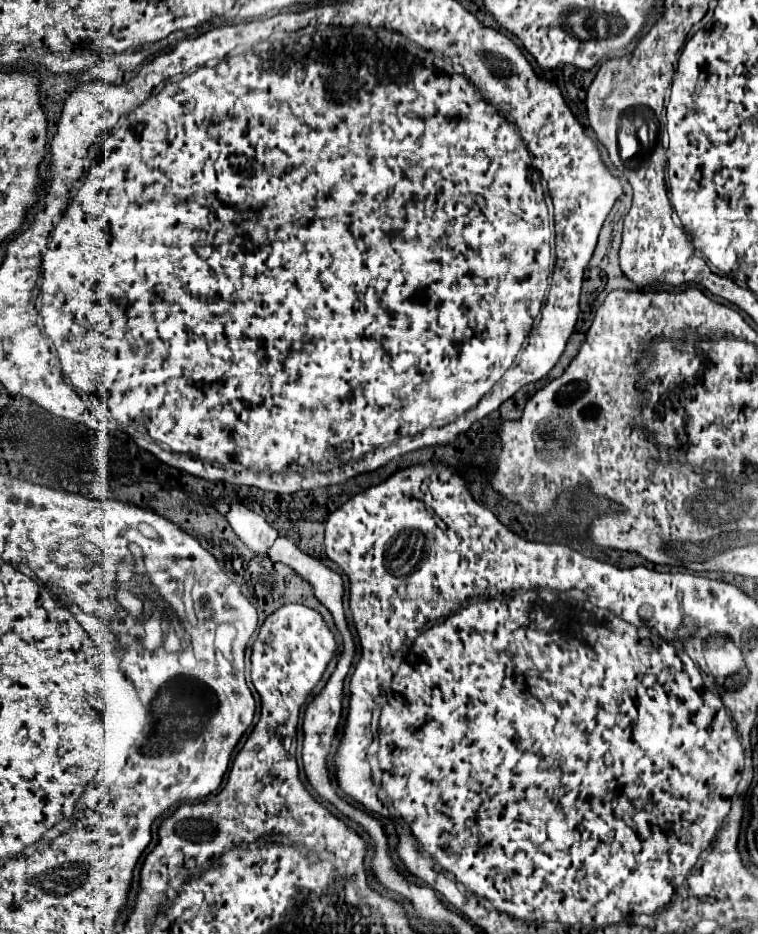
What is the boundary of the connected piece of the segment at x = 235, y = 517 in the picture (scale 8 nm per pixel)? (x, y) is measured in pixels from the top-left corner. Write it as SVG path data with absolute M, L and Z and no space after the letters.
M233 503L225 517L233 527L233 531L237 533L237 537L255 553L267 555L269 547L279 537L277 531L261 515L253 513L241 503Z

